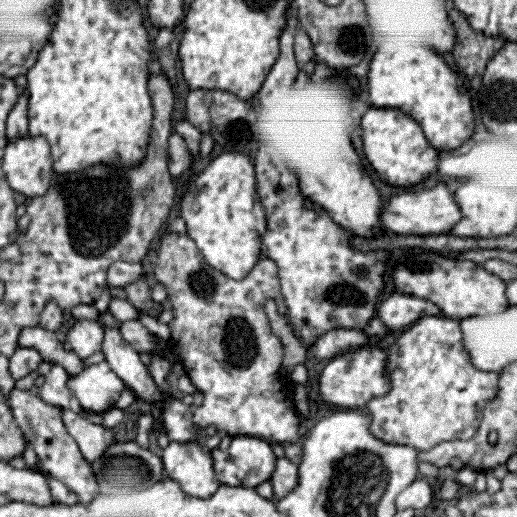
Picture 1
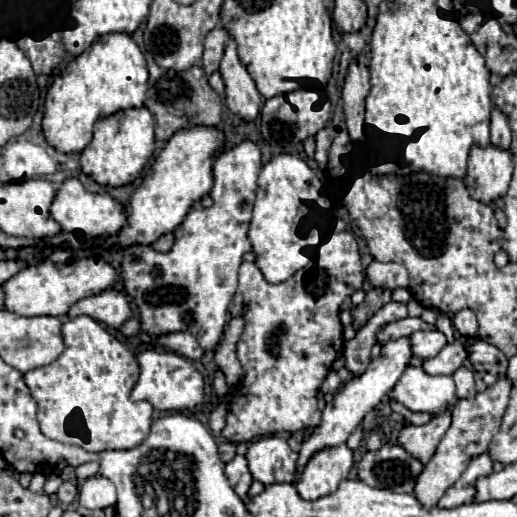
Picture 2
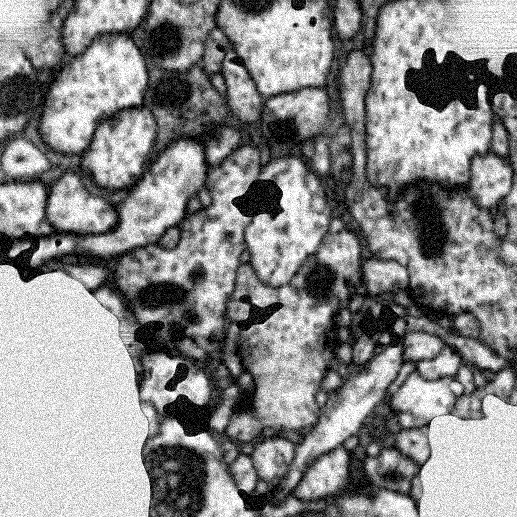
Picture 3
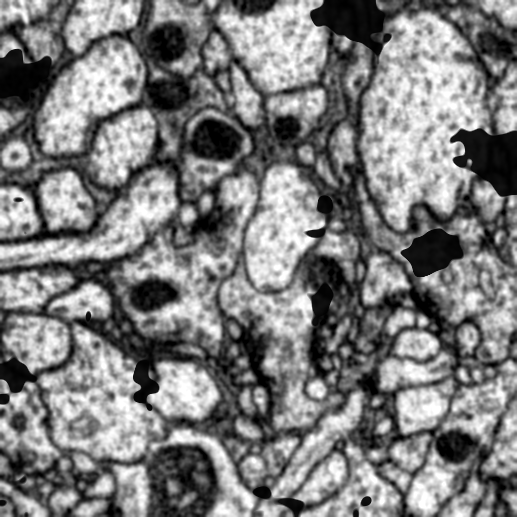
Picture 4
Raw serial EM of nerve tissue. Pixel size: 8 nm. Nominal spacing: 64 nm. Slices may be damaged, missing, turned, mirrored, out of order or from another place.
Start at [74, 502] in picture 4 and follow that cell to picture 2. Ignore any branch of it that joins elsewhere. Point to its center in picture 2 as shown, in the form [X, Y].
[67, 494]

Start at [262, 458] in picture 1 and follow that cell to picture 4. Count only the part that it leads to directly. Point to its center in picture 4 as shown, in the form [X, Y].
[277, 454]

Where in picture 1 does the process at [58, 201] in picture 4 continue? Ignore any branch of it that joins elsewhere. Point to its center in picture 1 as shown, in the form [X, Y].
[431, 212]

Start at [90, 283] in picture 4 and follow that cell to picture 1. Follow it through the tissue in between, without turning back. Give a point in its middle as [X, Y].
[400, 310]

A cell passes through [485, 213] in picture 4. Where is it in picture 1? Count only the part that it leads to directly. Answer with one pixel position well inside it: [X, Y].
[27, 163]

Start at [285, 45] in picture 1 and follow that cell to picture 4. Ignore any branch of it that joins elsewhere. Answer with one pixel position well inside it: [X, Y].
[248, 108]

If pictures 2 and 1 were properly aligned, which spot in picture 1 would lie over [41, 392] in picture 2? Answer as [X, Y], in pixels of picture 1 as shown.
[475, 392]

